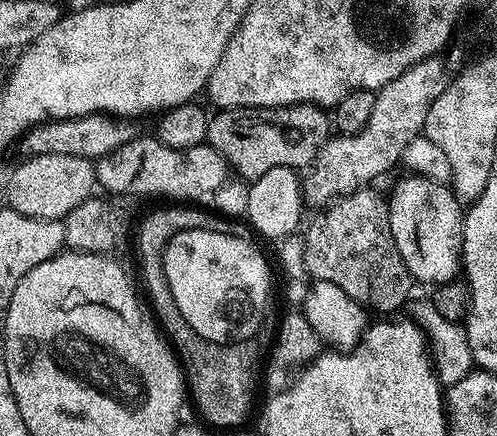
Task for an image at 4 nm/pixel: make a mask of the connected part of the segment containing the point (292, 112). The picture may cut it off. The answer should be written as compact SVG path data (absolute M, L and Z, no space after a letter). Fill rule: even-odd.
M294 103L291 107L233 107L219 109L207 121L206 146L217 149L228 168L235 171L240 180L253 181L269 173L274 167L310 168L318 156L318 151L326 145L333 131L333 123L324 108L313 103Z

